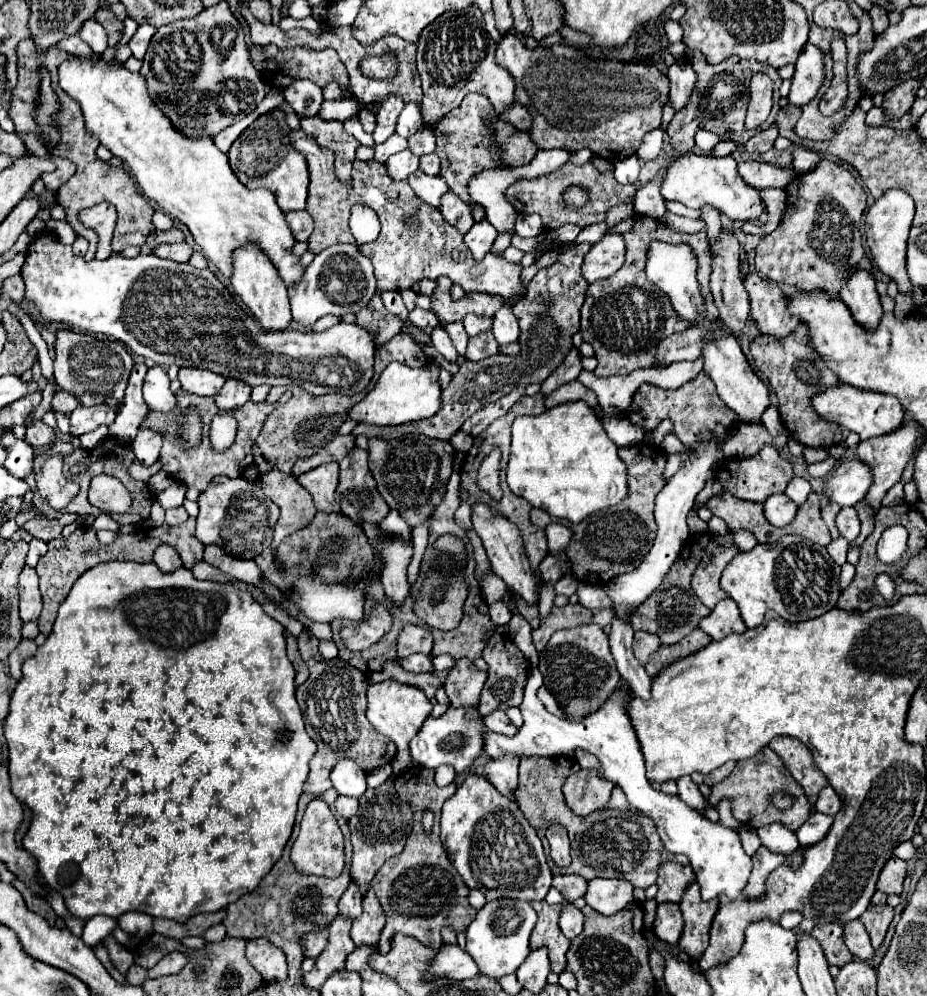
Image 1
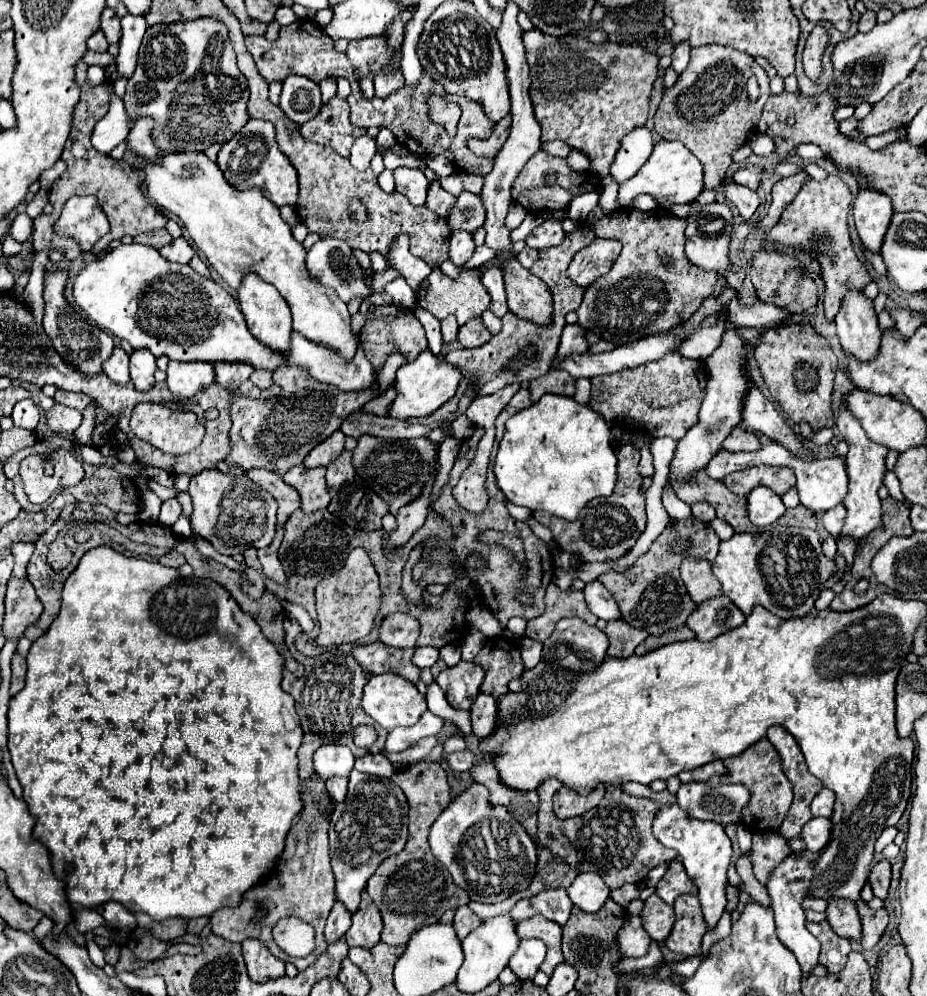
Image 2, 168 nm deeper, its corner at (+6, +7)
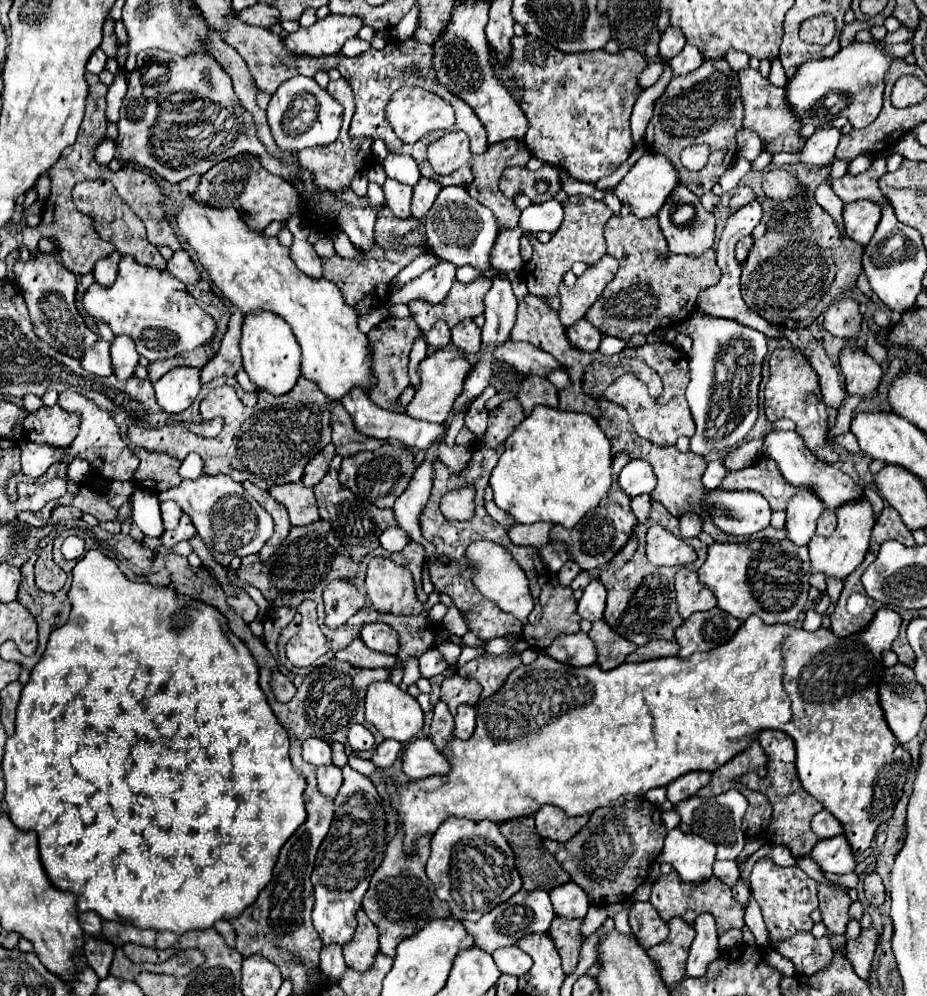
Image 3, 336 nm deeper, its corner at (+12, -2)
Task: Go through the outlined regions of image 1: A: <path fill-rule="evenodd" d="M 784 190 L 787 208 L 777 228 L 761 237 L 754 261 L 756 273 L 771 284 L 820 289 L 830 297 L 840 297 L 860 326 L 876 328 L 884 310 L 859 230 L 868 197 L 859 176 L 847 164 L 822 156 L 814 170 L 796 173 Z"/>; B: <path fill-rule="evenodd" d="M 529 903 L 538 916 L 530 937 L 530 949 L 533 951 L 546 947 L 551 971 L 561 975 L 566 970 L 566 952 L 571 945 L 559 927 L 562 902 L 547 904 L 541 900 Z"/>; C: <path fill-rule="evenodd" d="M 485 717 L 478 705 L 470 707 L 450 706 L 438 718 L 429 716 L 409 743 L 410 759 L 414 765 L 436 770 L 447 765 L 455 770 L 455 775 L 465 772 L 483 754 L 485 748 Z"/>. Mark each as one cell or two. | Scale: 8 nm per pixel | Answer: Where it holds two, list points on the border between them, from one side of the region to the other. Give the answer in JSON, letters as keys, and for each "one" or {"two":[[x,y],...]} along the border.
{"A":{"two":[[871,272],[864,268],[857,269],[841,285],[838,296]]},"B":"one","C":"one"}

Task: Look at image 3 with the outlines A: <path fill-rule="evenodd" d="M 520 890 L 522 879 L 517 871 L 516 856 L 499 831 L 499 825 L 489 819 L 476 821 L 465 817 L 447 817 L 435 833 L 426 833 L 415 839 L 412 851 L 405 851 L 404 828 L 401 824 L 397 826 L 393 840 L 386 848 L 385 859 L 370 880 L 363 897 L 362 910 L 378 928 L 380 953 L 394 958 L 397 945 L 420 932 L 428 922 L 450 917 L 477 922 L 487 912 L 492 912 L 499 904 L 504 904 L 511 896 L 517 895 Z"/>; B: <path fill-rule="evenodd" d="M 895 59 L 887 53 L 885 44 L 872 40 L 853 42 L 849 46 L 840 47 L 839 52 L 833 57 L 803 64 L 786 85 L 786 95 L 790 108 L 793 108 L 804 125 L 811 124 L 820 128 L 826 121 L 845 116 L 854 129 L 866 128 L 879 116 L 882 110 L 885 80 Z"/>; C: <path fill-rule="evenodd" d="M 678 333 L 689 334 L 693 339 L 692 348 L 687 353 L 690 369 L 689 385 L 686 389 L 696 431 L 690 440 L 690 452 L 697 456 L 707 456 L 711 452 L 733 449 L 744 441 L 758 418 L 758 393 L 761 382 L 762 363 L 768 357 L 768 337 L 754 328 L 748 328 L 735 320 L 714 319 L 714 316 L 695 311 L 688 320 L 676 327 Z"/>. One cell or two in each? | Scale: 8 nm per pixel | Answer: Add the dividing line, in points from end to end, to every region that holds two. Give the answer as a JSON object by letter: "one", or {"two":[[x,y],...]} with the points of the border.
{"A":{"two":[[432,835],[425,873],[433,885],[434,894],[449,906],[452,916]]},"B":"one","C":"one"}

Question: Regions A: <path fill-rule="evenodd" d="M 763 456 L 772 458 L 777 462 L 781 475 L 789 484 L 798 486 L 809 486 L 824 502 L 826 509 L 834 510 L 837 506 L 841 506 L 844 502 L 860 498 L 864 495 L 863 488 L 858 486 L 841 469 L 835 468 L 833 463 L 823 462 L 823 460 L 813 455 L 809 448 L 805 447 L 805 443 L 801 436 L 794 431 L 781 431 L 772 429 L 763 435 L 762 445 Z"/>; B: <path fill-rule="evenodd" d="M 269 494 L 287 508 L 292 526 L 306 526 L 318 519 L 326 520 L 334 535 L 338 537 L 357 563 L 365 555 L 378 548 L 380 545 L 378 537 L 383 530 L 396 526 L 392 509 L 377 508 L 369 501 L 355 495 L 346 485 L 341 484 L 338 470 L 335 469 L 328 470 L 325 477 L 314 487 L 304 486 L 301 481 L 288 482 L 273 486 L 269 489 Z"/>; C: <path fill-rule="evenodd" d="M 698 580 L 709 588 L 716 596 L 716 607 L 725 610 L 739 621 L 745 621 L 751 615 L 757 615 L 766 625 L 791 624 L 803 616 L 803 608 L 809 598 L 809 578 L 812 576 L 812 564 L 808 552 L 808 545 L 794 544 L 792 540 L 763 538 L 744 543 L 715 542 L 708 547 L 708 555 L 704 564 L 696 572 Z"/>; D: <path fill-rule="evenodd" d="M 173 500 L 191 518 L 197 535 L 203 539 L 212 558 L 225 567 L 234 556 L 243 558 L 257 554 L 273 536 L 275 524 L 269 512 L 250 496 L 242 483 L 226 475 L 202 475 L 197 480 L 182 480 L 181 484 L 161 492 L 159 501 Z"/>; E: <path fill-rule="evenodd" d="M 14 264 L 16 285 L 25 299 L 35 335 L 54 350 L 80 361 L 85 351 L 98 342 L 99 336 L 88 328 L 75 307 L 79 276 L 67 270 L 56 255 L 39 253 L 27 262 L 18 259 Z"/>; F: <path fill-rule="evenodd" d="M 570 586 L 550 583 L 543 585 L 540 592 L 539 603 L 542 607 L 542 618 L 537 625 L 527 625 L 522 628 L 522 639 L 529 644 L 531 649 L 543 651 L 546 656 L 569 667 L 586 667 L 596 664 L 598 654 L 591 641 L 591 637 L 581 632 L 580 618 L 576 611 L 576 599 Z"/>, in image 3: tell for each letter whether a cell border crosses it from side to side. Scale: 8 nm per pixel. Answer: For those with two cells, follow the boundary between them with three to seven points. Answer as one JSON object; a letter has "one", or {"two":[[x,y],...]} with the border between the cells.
{"A":"one","B":{"two":[[313,487],[312,490],[320,518]]},"C":"one","D":"one","E":"one","F":{"two":[[580,631],[561,633],[541,650]]}}

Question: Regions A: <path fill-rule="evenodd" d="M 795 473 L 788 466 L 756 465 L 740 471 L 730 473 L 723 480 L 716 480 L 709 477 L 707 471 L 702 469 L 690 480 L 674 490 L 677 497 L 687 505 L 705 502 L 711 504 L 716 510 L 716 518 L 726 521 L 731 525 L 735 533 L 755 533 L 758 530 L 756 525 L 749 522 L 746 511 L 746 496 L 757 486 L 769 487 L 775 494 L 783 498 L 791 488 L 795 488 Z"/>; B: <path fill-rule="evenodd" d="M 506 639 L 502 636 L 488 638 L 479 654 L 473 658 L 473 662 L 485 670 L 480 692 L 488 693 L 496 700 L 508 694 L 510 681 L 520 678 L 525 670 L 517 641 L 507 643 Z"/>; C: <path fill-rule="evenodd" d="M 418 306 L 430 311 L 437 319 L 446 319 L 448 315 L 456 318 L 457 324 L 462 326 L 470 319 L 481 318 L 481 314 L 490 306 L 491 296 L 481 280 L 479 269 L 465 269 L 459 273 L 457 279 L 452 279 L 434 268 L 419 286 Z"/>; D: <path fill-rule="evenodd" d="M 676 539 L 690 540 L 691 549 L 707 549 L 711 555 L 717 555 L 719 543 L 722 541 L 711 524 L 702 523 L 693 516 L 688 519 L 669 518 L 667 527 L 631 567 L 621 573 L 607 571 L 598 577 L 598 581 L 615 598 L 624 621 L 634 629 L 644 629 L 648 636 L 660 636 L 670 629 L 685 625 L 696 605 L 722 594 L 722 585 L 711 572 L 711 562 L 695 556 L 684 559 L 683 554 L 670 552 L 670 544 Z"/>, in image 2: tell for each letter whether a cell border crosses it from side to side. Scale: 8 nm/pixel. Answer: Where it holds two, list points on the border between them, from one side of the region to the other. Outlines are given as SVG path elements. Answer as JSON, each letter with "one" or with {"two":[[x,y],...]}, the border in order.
{"A":{"two":[[722,480],[731,491],[745,496]]},"B":"one","C":"one","D":{"two":[[683,558],[679,563],[679,575],[685,585],[688,596],[696,604]]}}

